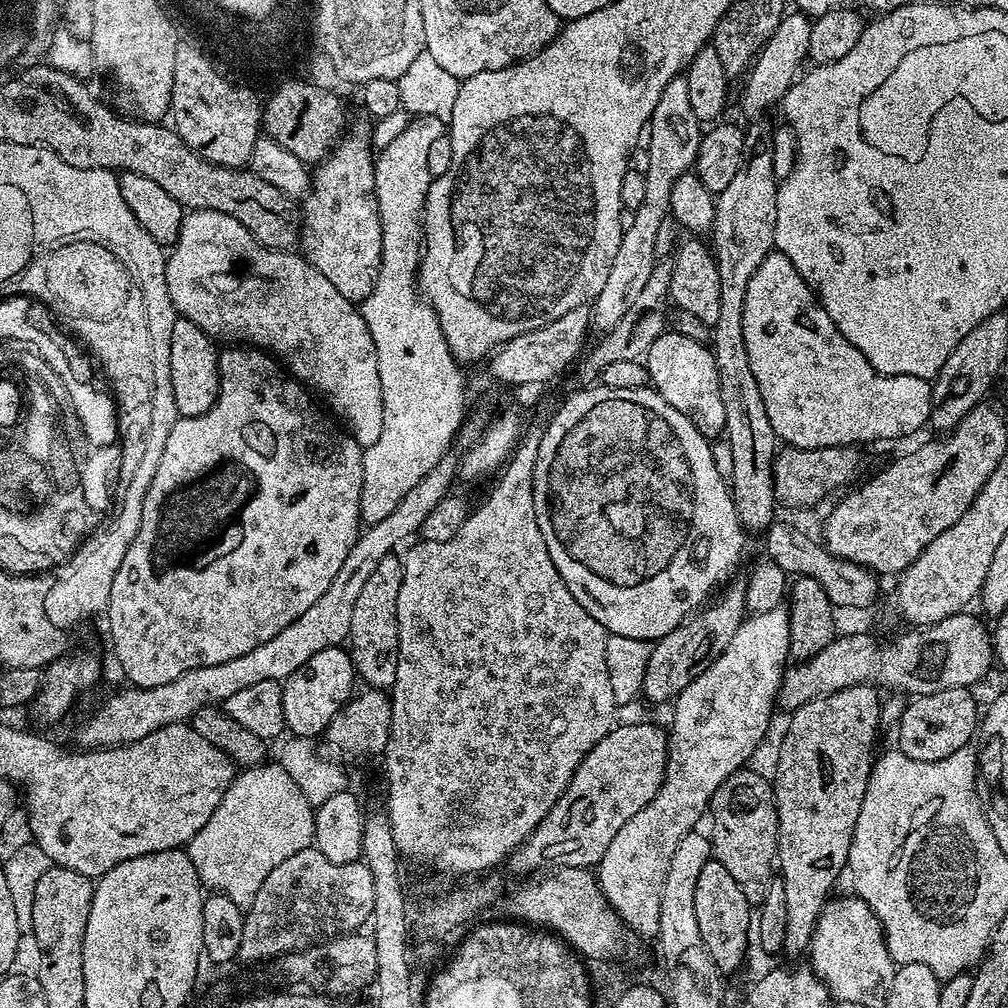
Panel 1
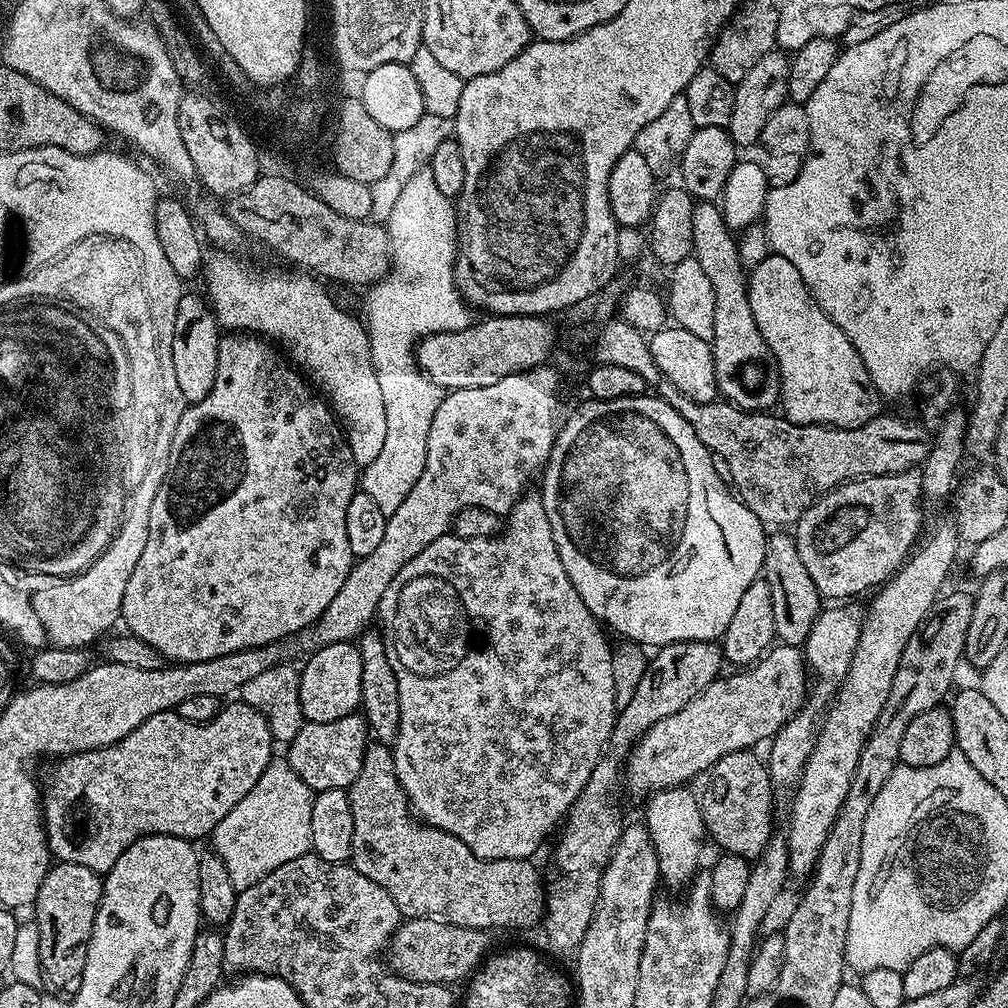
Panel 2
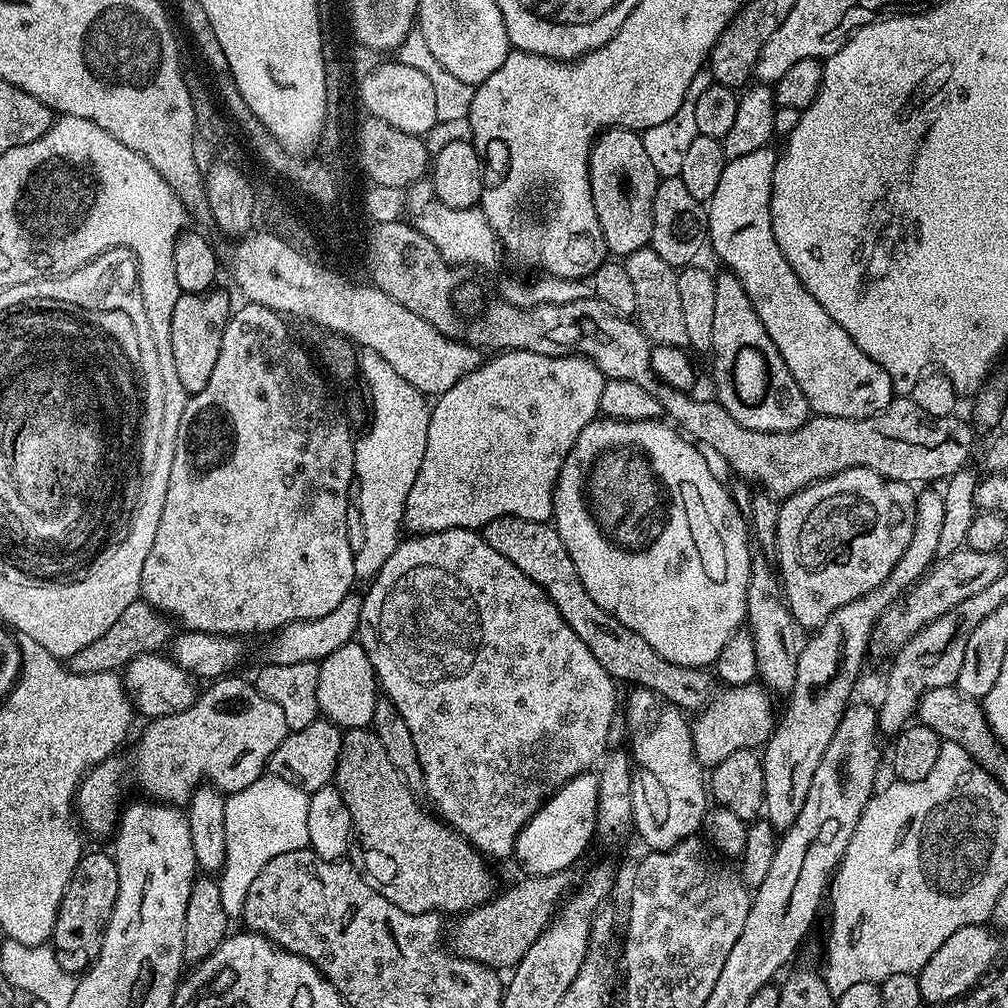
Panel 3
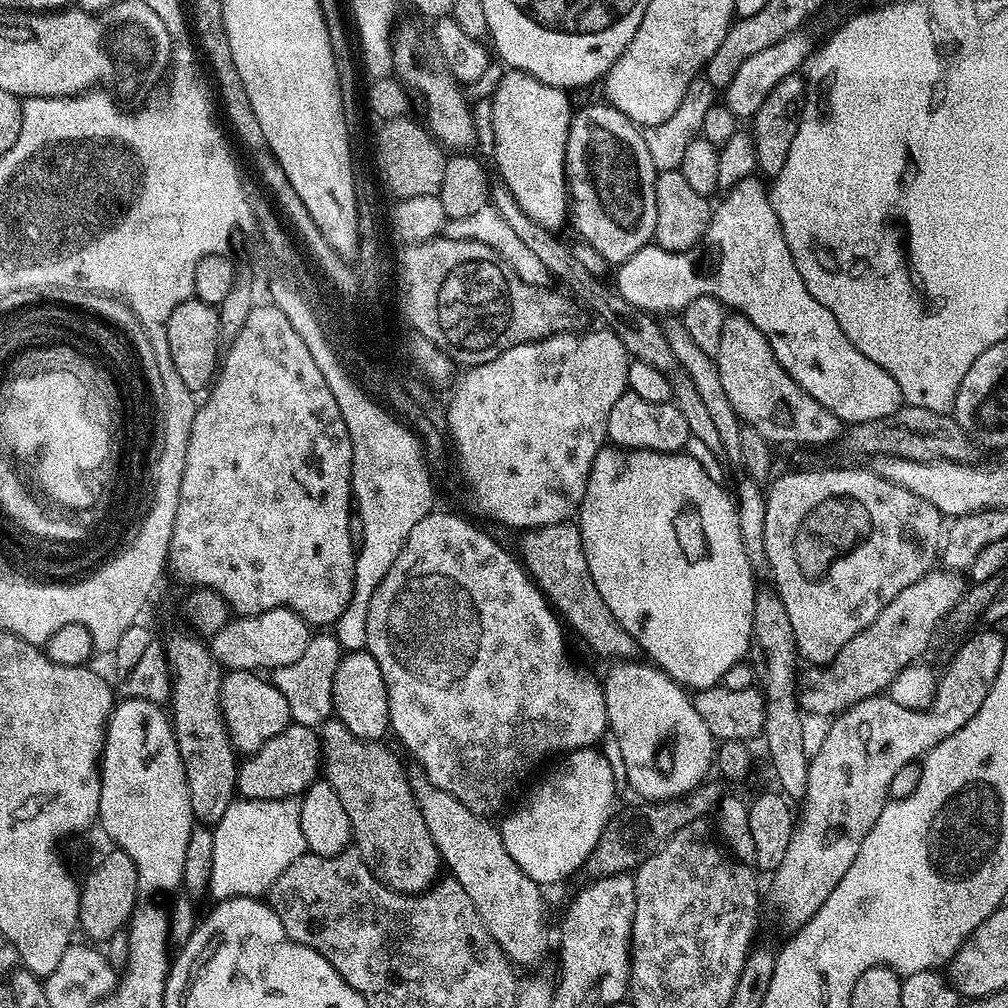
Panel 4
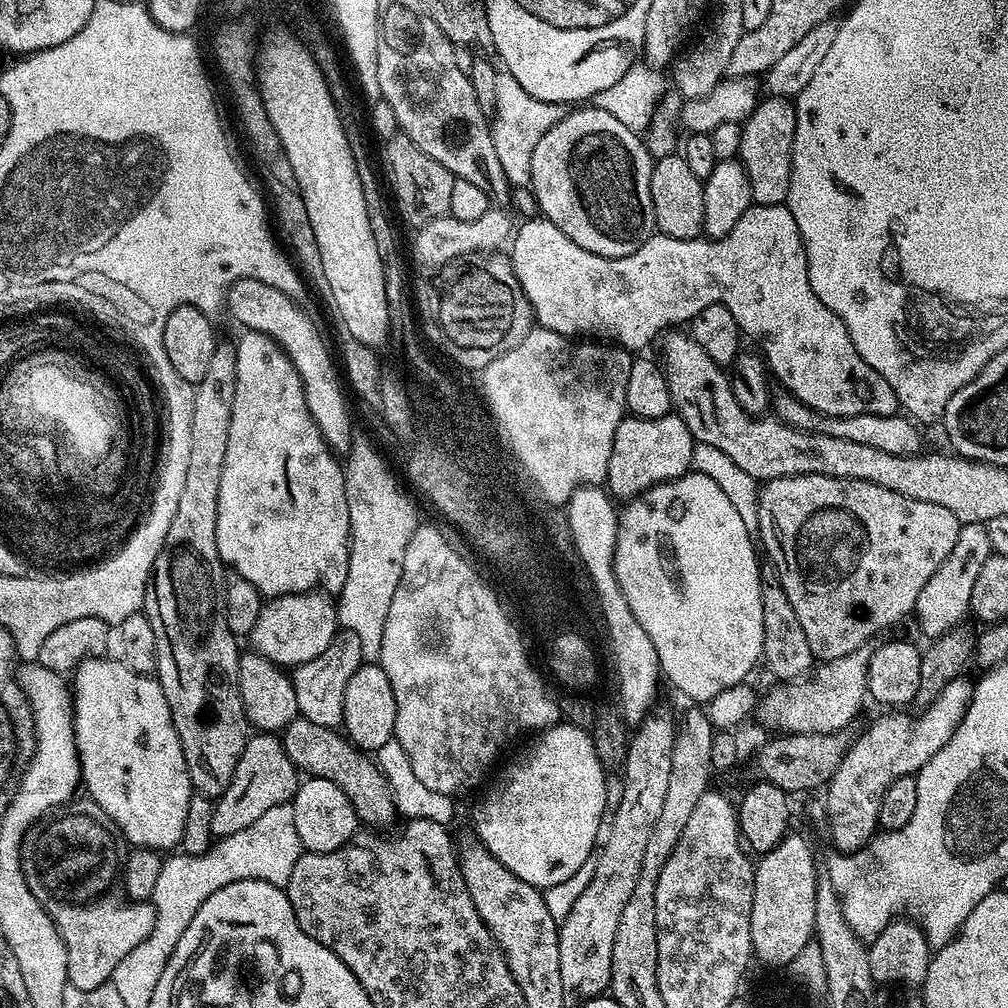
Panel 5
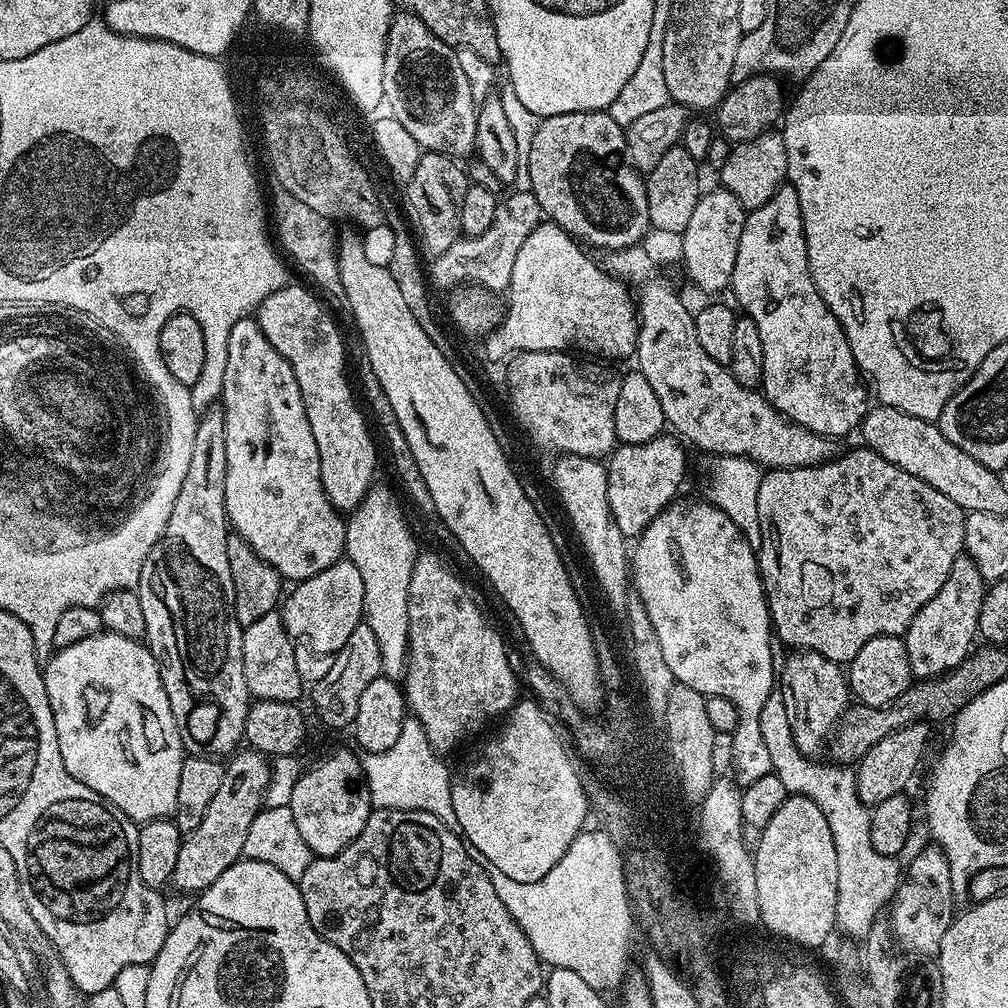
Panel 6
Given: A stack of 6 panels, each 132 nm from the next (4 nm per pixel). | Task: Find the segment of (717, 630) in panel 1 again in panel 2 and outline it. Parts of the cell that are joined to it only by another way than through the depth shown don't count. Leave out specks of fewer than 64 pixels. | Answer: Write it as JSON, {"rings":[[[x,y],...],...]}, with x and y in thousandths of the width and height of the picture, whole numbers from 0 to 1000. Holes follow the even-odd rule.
{"rings":[[[682,635],[672,639],[660,639],[650,644],[651,652],[648,650],[643,656],[641,669],[637,669],[637,677],[633,677],[629,692],[622,697],[621,702],[612,705],[611,715],[607,721],[605,732],[589,760],[589,768],[585,768],[585,776],[573,788],[573,792],[567,798],[567,803],[563,805],[562,813],[559,814],[558,822],[560,826],[556,829],[556,834],[552,837],[552,842],[548,845],[548,854],[542,861],[542,888],[540,890],[540,911],[538,922],[540,929],[544,932],[544,937],[556,948],[566,949],[571,941],[575,939],[577,931],[585,919],[585,915],[591,906],[593,891],[595,890],[595,880],[597,879],[597,867],[607,850],[609,839],[613,831],[619,826],[621,813],[618,813],[613,807],[607,803],[607,785],[611,778],[616,777],[619,759],[623,753],[627,742],[649,716],[657,716],[657,712],[665,712],[665,708],[673,708],[681,696],[685,696],[700,681],[704,681],[715,670],[714,659],[716,660],[715,640],[704,635]]]}

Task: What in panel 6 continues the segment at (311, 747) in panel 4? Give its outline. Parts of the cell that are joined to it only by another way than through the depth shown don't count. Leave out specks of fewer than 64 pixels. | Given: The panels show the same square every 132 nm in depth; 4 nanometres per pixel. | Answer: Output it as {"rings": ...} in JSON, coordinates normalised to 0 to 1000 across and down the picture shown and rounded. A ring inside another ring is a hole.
{"rings":[[[253,744],[235,745],[222,758],[220,780],[216,780],[196,823],[186,826],[179,834],[177,855],[170,872],[172,878],[176,877],[183,885],[197,887],[216,875],[224,862],[241,850],[244,823],[260,805],[269,762],[267,751]]]}

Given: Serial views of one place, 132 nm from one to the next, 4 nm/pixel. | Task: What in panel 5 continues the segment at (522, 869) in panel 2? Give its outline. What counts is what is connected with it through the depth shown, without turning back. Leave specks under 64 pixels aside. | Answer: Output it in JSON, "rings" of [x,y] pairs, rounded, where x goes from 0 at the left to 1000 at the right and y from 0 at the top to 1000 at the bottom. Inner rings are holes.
{"rings":[[[295,712],[281,722],[280,733],[283,748],[303,771],[323,772],[339,780],[351,800],[354,814],[361,816],[362,813],[365,816],[362,818],[381,823],[384,817],[395,813],[393,797],[389,794],[389,782],[385,779],[385,773],[381,771],[381,765],[366,747],[357,745],[340,725]]]}

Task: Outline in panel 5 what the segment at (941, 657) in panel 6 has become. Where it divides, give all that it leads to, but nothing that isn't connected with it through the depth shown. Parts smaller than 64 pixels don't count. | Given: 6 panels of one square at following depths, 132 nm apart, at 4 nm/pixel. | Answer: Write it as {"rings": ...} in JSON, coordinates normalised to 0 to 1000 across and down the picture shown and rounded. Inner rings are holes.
{"rings":[[[953,520],[950,538],[946,538],[946,546],[938,550],[938,558],[923,569],[923,577],[915,581],[915,589],[911,589],[911,597],[907,604],[907,616],[913,627],[920,633],[932,633],[951,623],[957,618],[956,610],[961,610],[964,601],[964,590],[968,587],[970,568],[978,554],[986,551],[982,542],[982,530],[976,520]]]}

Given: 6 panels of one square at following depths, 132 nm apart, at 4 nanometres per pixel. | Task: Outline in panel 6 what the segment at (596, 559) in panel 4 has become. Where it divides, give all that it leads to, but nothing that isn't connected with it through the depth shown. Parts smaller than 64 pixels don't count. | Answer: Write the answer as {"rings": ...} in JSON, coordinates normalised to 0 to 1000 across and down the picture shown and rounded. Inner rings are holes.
{"rings":[[[672,495],[641,522],[625,548],[625,575],[653,629],[657,649],[673,679],[692,685],[699,692],[715,690],[731,702],[738,718],[750,720],[753,708],[768,684],[764,637],[768,632],[758,578],[754,576],[751,549],[709,500],[698,496]]]}

